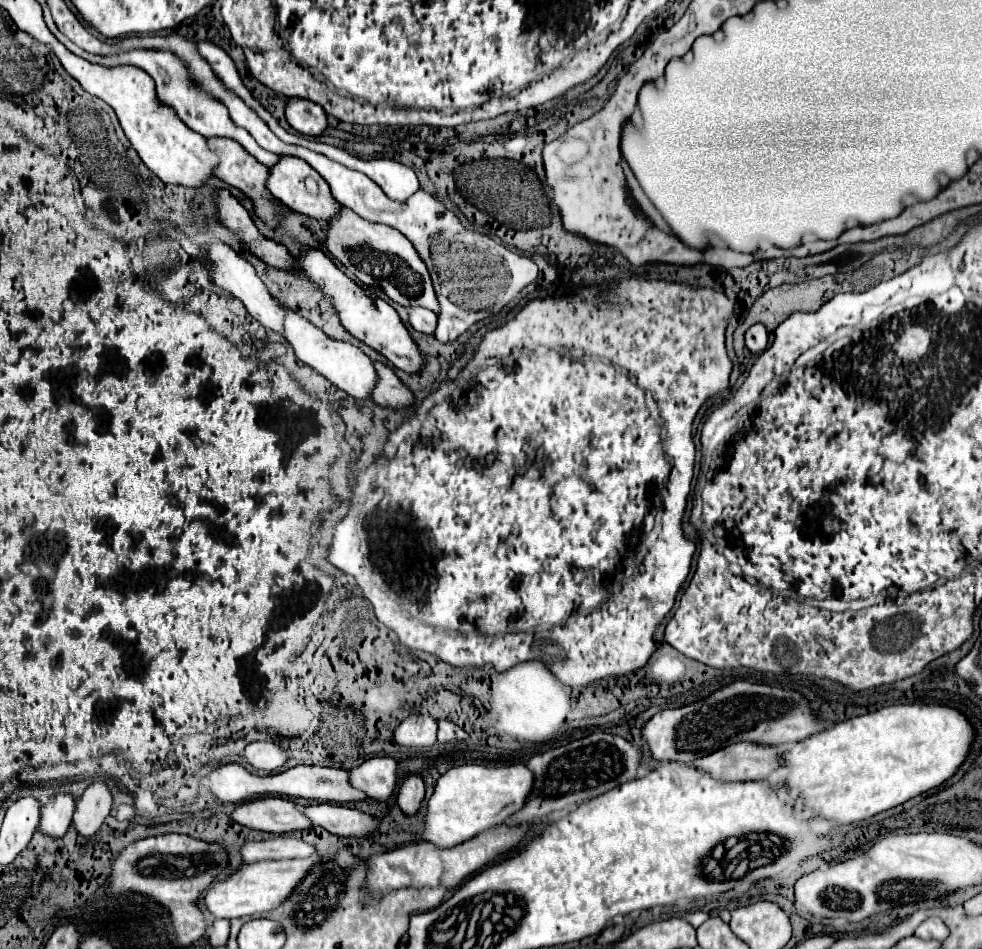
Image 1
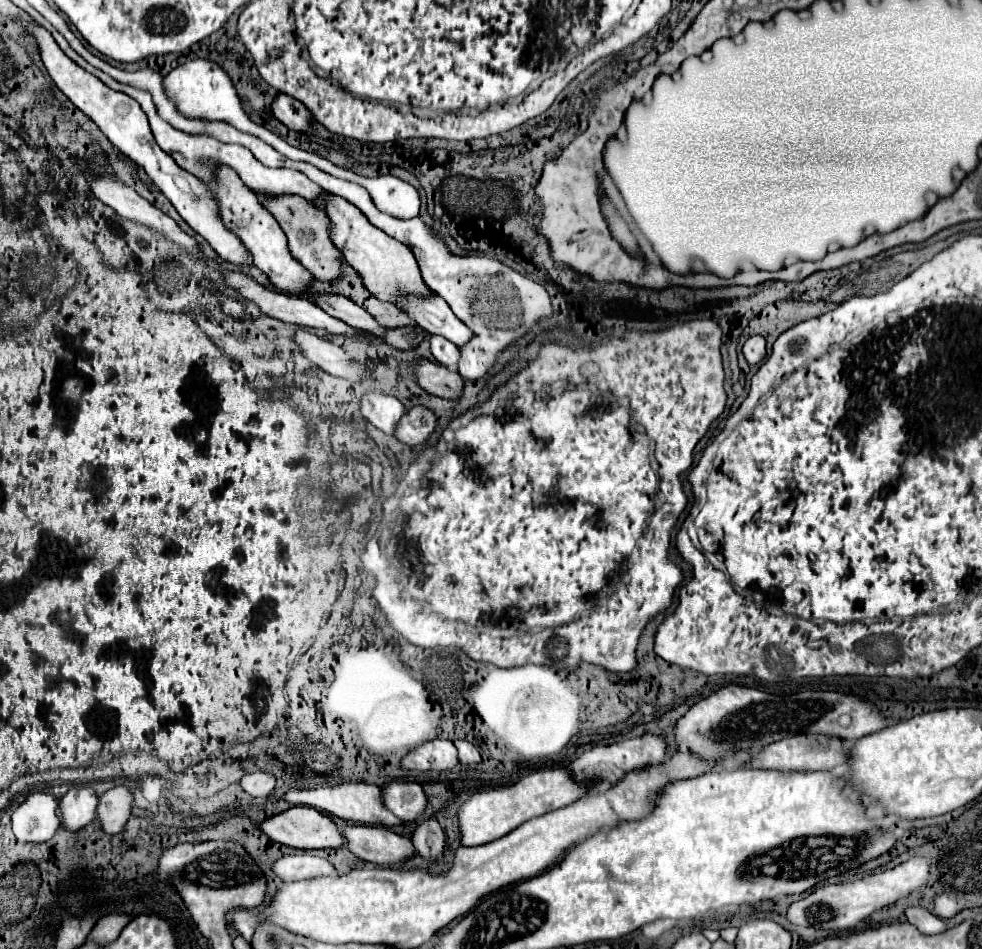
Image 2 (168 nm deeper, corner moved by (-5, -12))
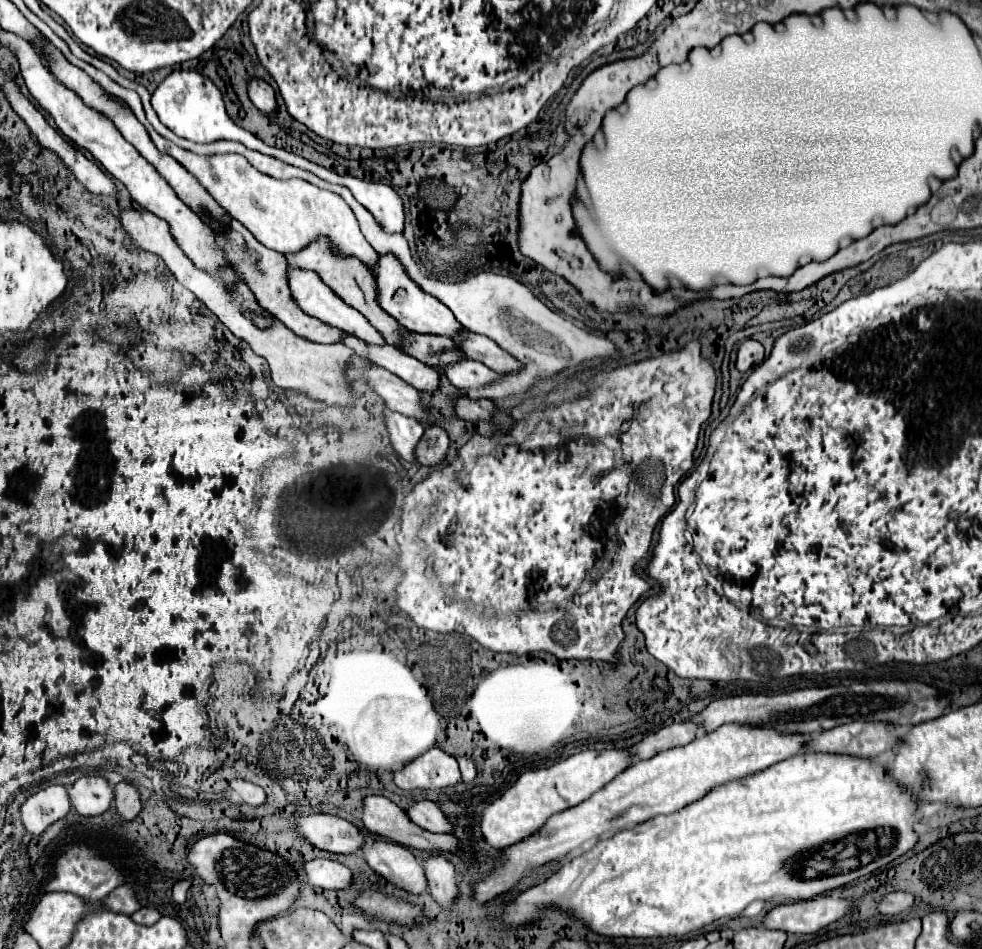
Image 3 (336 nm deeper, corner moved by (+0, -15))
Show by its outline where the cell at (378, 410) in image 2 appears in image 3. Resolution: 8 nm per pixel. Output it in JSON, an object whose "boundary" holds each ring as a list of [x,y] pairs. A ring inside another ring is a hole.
{"boundary":[[[388,409],[384,413],[386,413],[386,417],[384,417],[386,427],[388,427],[388,433],[390,433],[396,453],[404,461],[416,463],[416,443],[422,439],[424,427],[412,417],[404,417],[404,415],[388,411]]]}

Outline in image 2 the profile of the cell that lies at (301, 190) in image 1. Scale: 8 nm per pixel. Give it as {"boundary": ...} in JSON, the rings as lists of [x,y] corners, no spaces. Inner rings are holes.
{"boundary":[[[321,192],[311,202],[317,210],[325,212],[325,216],[329,218],[331,242],[343,252],[345,260],[359,272],[359,276],[363,278],[369,292],[373,292],[379,300],[395,304],[397,294],[429,292],[427,286],[423,284],[423,278],[421,278],[421,272],[419,272],[413,252],[405,244],[393,240],[391,236],[387,236],[385,232],[375,228],[353,204],[349,204],[341,196],[329,194],[329,192]]]}

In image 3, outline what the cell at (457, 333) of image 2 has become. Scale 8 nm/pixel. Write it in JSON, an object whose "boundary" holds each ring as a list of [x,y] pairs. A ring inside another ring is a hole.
{"boundary":[[[474,333],[472,339],[468,339],[468,343],[460,343],[460,347],[464,347],[464,351],[468,351],[470,359],[484,363],[486,367],[490,367],[492,371],[496,371],[500,375],[512,375],[522,369],[522,363],[516,357],[512,357],[510,353],[500,349],[492,339],[484,337],[484,335]]]}

